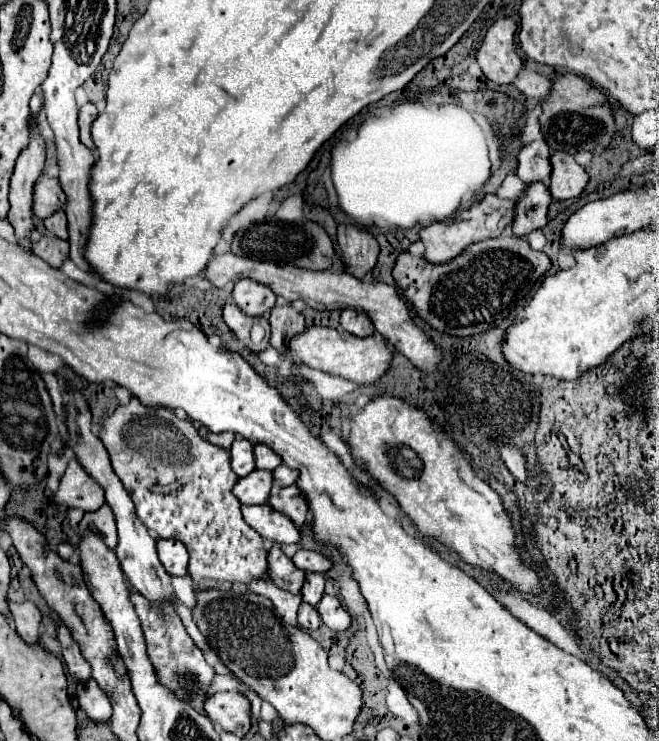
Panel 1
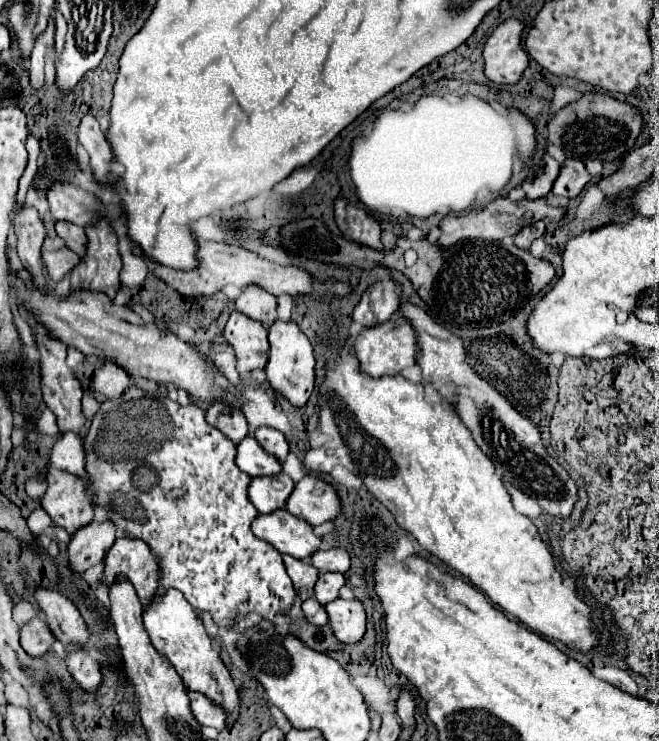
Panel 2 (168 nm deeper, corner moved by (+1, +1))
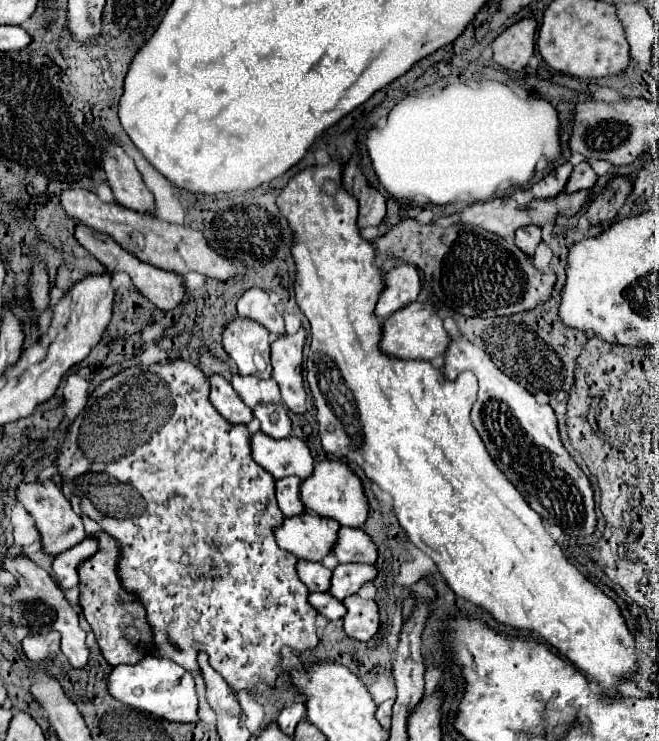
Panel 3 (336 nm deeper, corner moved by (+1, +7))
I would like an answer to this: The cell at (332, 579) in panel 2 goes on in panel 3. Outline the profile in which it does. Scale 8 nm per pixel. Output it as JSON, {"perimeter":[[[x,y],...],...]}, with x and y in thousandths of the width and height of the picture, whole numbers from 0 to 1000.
{"perimeter":[[[514,761],[505,769],[502,780],[502,802],[514,810],[524,810],[533,802],[563,785],[572,777],[572,761]]]}

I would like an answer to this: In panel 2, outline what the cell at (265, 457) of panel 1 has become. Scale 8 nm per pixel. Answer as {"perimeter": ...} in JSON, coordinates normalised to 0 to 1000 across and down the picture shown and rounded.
{"perimeter":[[[396,575],[390,583],[387,583],[387,591],[393,596],[393,602],[411,613],[414,618],[420,618],[426,626],[432,623],[432,615],[439,610],[439,599],[432,596],[432,588],[417,580],[417,578],[408,578],[408,575]]]}

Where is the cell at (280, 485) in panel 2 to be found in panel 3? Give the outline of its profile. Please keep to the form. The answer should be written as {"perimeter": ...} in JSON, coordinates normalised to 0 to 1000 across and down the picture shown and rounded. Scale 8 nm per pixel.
{"perimeter":[[[439,642],[439,645],[426,645],[417,650],[417,664],[420,664],[420,677],[423,686],[429,688],[429,694],[439,696],[454,696],[460,691],[466,691],[466,686],[457,680],[457,667],[454,667],[454,656],[457,648],[451,642]]]}

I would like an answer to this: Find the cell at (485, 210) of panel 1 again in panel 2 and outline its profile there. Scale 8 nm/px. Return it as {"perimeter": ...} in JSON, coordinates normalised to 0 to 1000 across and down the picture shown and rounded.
{"perimeter":[[[751,267],[748,273],[742,273],[736,281],[724,283],[724,286],[672,294],[669,302],[666,302],[669,318],[666,318],[663,329],[669,335],[684,335],[697,324],[718,324],[718,321],[724,321],[724,324],[763,324],[769,318],[781,318],[785,310],[791,310],[791,305],[809,302],[809,300],[827,294],[827,291],[833,291],[839,297],[848,297],[854,291],[854,283],[845,283],[845,281],[830,283],[830,275],[827,275],[824,267],[818,267],[818,270],[794,267],[788,273],[775,273],[772,267]]]}

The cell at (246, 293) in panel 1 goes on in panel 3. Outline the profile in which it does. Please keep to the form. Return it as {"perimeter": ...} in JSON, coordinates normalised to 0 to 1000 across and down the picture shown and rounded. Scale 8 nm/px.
{"perimeter":[[[396,389],[375,391],[360,408],[360,421],[366,429],[378,429],[378,432],[387,432],[396,440],[402,440],[417,456],[432,451],[429,426],[423,424],[420,413],[411,408],[408,397]]]}

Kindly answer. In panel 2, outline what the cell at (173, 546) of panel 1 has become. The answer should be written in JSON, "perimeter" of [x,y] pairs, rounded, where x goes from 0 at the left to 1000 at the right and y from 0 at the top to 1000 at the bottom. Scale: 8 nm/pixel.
{"perimeter":[[[181,726],[168,737],[159,753],[159,788],[168,788],[178,775],[190,775],[205,796],[211,799],[211,810],[220,818],[220,807],[235,796],[232,783],[244,780],[241,753],[229,745],[226,734],[211,726]]]}

